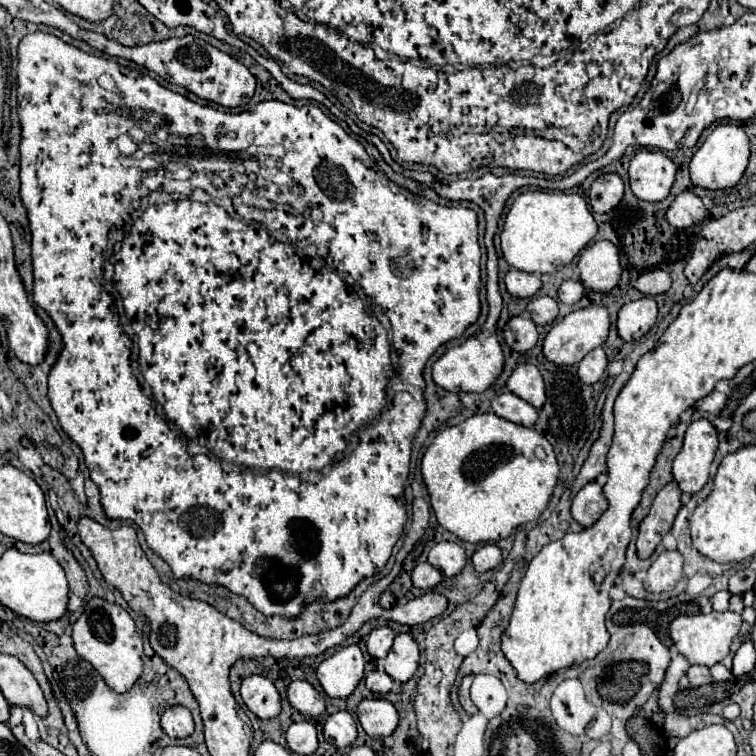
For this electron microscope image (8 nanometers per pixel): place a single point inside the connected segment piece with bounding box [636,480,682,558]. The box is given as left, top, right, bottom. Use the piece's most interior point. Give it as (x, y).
(659, 521)

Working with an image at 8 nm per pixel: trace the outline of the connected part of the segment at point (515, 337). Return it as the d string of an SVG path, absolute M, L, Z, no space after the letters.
M514 316L504 330L504 340L512 350L518 352L528 352L530 348L536 346L538 342L538 330L536 324L530 318L524 316Z

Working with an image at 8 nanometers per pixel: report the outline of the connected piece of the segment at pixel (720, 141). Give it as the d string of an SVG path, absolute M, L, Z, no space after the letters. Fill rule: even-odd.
M720 124L716 126L708 138L704 140L704 144L698 148L698 152L692 156L690 162L690 176L692 182L696 186L708 188L708 190L724 190L724 188L732 188L738 184L738 180L742 178L746 166L748 166L748 158L750 158L750 144L748 144L748 136L740 126L732 126L732 124Z

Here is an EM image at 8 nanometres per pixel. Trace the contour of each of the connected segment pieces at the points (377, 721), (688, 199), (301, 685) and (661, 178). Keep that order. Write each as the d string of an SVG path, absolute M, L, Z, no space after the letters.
M366 698L358 706L358 722L368 736L390 736L398 726L398 712L388 700Z
M682 192L674 198L672 206L668 208L668 222L676 228L688 228L694 224L704 222L706 208L702 200L692 192Z
M294 680L288 686L288 700L290 700L292 708L296 708L300 714L304 714L308 718L316 718L316 716L324 714L324 710L326 710L322 694L318 690L314 690L314 686L308 684L306 680Z
M642 150L630 162L630 188L640 200L660 202L670 194L676 170L676 164L660 150Z

